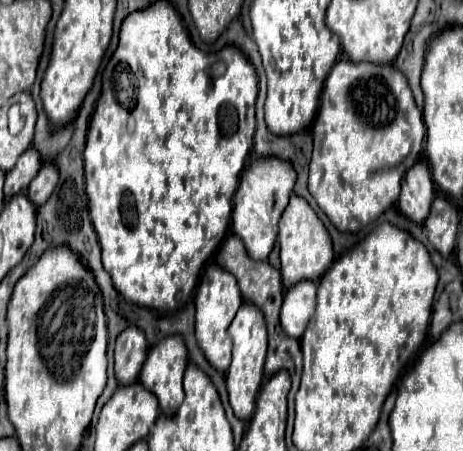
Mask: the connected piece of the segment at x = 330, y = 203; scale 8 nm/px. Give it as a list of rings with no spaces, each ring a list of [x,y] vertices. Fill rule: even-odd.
[[[340,58],[332,66],[324,84],[318,118],[312,128],[314,152],[310,160],[308,188],[338,230],[358,232],[398,200],[400,182],[406,170],[422,156],[424,134],[426,126],[422,112],[414,102],[408,80],[394,66],[370,62],[356,64],[348,58]]]

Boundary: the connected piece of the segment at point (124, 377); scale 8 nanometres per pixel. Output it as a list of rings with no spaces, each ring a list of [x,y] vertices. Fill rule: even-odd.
[[[128,326],[122,334],[118,334],[114,350],[114,370],[120,384],[130,384],[138,380],[146,354],[148,342],[138,326]]]

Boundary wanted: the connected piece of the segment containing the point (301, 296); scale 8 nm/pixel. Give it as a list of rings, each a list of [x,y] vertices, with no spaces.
[[[302,280],[286,288],[280,322],[288,336],[292,338],[302,336],[308,320],[314,314],[314,306],[316,306],[316,284],[312,280]]]

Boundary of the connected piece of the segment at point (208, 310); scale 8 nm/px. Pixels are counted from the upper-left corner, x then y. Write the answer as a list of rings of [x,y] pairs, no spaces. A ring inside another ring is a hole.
[[[216,262],[208,264],[196,288],[196,340],[202,352],[206,354],[208,362],[220,372],[226,372],[230,366],[232,338],[228,334],[228,328],[240,304],[242,304],[242,294],[238,294],[238,282],[234,282],[234,276],[226,274],[226,270],[222,270]]]

